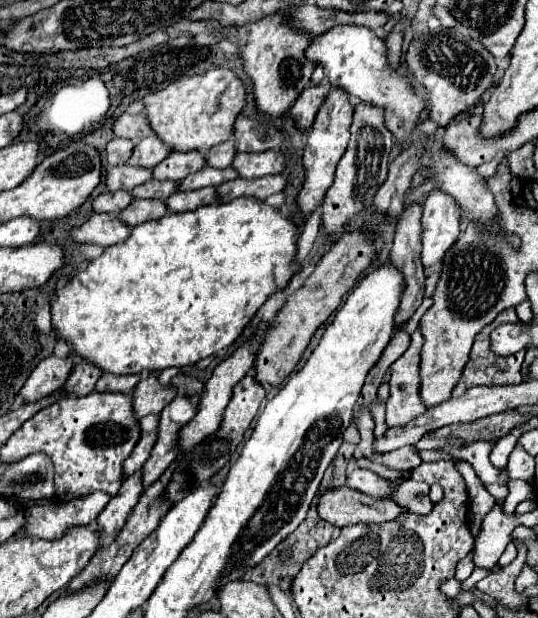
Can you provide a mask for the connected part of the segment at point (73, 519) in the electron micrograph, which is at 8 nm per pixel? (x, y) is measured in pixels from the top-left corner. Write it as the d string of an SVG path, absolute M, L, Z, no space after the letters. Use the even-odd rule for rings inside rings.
M93 492L85 498L71 502L57 502L49 506L33 506L25 512L25 526L19 536L23 538L41 538L41 540L59 540L75 526L87 526L93 522L99 512L107 506L109 494Z

